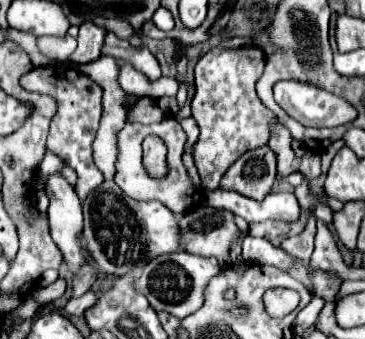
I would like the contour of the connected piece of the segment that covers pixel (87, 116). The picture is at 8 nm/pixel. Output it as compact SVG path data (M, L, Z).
M65 64L33 68L29 74L21 78L21 86L31 92L45 92L57 102L57 112L51 120L47 136L47 148L77 172L75 192L83 202L103 182L103 174L93 162L93 148L91 148L101 120L101 86L95 84L89 76L81 74L79 70L65 68Z

